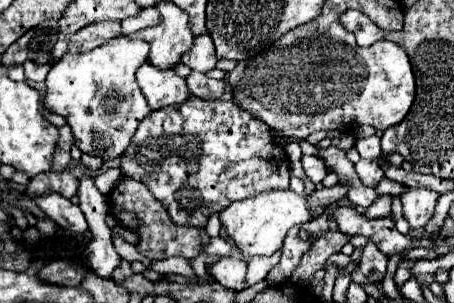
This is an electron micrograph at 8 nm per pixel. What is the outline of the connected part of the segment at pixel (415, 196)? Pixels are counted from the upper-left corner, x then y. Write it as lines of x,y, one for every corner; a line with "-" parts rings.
424,186
406,188
400,200
404,206
404,218
408,220
410,228
420,228
420,226
426,226
428,220
434,216
438,192

